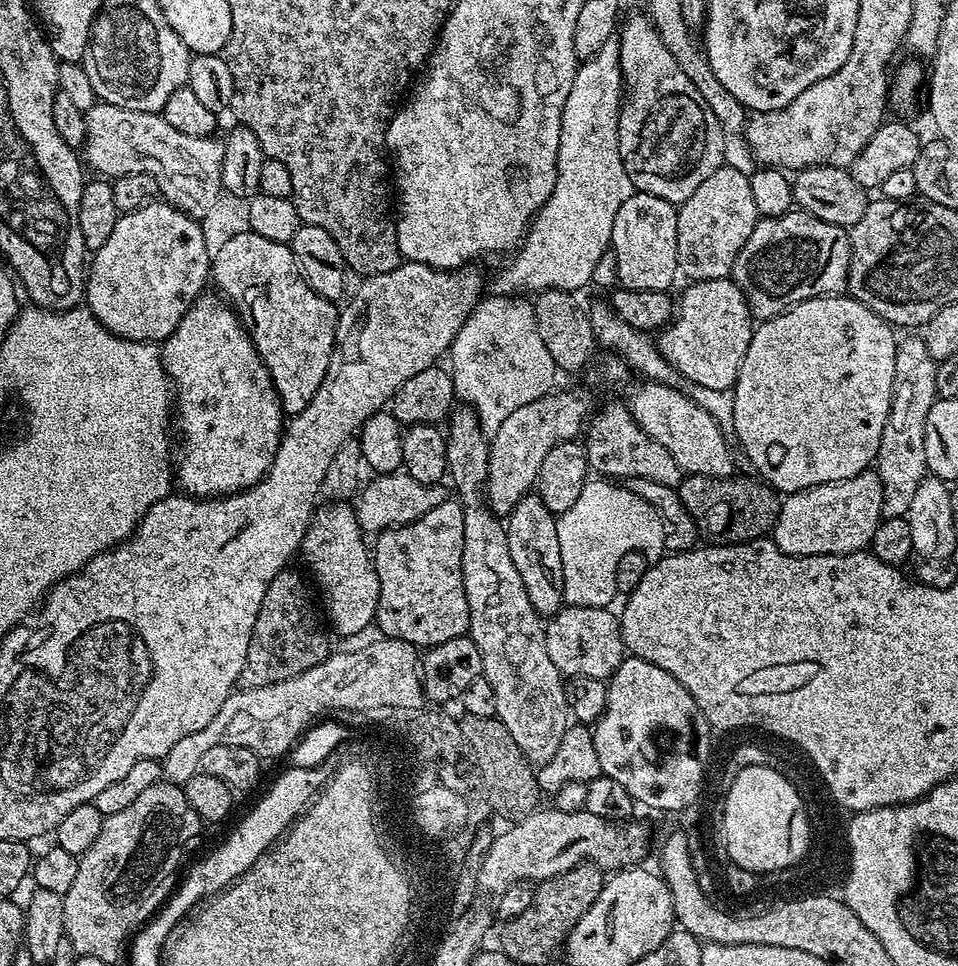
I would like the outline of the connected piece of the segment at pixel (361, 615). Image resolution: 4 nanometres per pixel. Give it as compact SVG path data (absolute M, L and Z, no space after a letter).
M346 502L321 505L300 544L300 556L320 588L322 610L331 631L340 636L356 636L375 621L380 583L371 551L366 548L364 533L357 522L355 509Z

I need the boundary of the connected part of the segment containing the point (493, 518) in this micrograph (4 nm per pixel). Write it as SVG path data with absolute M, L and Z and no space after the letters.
M457 407L446 421L446 435L447 479L456 483L455 495L464 505L462 582L468 603L468 632L481 652L483 676L494 686L498 702L495 717L510 730L526 758L539 766L554 758L570 723L566 680L546 654L545 625L530 606L526 586L514 570L501 517L486 503L490 440L480 427L476 409Z

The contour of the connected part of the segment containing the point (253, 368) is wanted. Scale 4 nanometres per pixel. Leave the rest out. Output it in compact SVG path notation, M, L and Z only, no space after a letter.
M201 294L199 298L192 304L190 310L182 318L182 322L178 322L178 326L174 330L174 334L170 334L162 341L160 348L160 357L164 363L164 369L169 380L174 385L174 420L180 423L180 444L178 440L178 463L174 468L174 476L178 481L178 488L181 493L197 498L215 498L218 496L230 496L234 492L244 492L250 486L254 486L260 480L267 476L272 463L276 457L276 451L280 448L280 437L282 429L286 424L286 413L280 407L280 395L276 393L274 382L270 378L270 374L266 370L266 366L262 362L262 358L258 354L258 350L254 346L254 342L248 336L248 331L244 329L237 316L235 308L224 299L223 295L208 296L209 294Z

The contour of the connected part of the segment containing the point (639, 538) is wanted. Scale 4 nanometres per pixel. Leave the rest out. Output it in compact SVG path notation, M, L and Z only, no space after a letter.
M604 478L589 479L578 502L559 513L556 525L558 546L562 546L565 605L609 607L618 596L616 578L627 552L641 552L648 562L659 560L666 552L660 514L638 495Z

